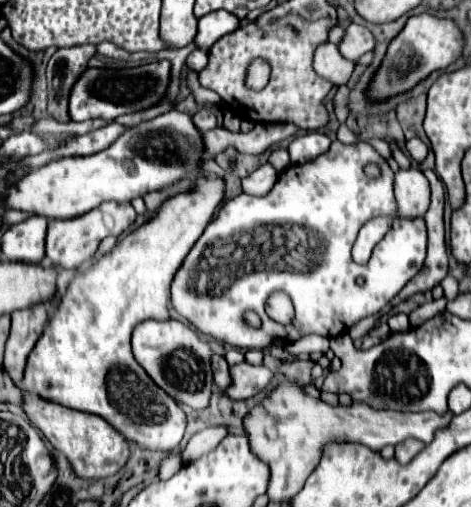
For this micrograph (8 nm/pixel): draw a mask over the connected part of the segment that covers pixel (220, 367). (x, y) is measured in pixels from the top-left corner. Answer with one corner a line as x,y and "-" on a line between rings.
213,355
213,377
215,377
215,383
219,387
219,391
225,391
229,385
231,385
231,375
229,375
229,365
225,361
225,357
221,355

